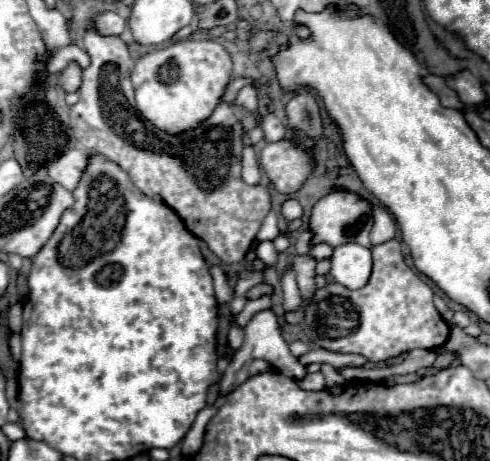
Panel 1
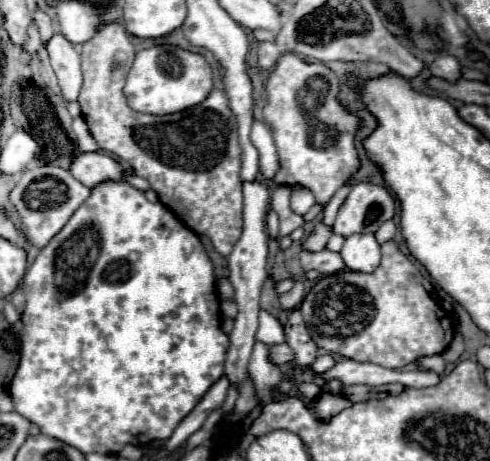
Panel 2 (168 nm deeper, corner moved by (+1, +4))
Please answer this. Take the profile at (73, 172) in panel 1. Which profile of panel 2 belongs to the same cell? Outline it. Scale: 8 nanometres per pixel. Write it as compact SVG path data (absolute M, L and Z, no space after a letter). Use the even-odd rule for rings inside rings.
M78 152L70 164L70 174L92 188L104 180L120 180L122 166L108 154Z

